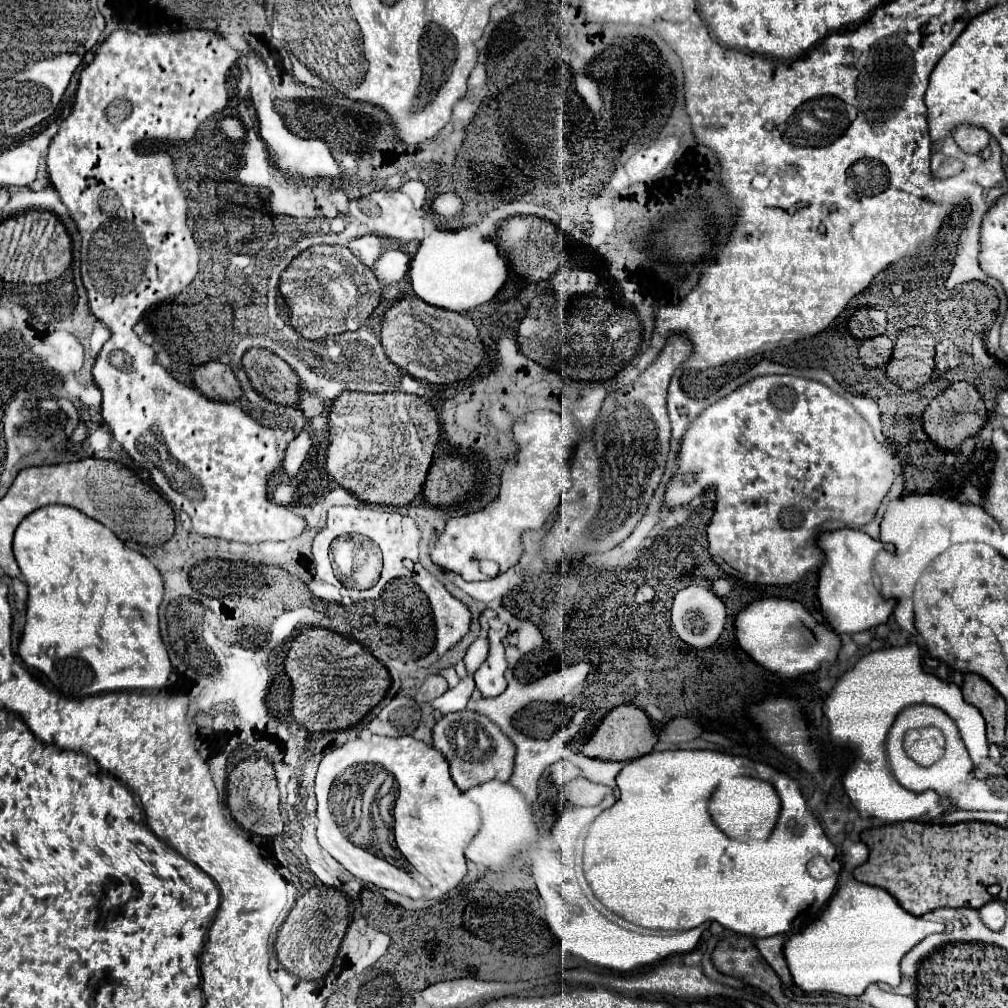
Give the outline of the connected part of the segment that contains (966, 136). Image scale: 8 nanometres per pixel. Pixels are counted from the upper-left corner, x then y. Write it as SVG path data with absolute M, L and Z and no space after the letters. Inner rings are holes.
M957 127L951 135L953 135L955 143L959 145L959 149L965 153L971 153L971 155L977 155L983 149L987 149L989 139L991 139L987 131L977 129L977 127Z

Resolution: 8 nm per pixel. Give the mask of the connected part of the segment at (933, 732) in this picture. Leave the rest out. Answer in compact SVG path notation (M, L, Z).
M917 729L909 731L905 735L905 749L911 759L915 759L921 765L931 765L937 759L941 759L945 747L945 739L939 729Z

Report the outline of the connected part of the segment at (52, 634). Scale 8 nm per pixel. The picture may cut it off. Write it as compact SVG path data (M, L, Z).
M47 505L33 513L29 513L17 527L15 539L13 539L13 553L17 559L17 565L23 573L23 579L27 583L27 611L25 611L25 627L23 637L19 643L19 657L39 671L43 671L49 681L61 689L61 695L73 695L73 697L89 697L105 691L135 691L135 689L161 689L167 683L167 677L171 673L171 661L167 655L167 649L159 635L159 603L163 597L163 579L155 565L141 555L139 551L129 549L111 529L97 523L95 519L87 517L85 513L67 507L67 505Z

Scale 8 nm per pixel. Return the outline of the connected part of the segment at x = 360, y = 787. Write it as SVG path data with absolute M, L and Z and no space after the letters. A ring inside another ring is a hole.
M371 735L369 739L349 741L343 747L339 747L339 749L335 749L335 751L331 751L323 757L323 761L319 765L319 771L317 771L317 779L315 779L315 795L317 795L317 819L319 819L319 825L317 825L319 845L329 855L333 855L355 877L359 877L363 881L369 881L377 887L397 891L399 895L405 895L405 897L411 897L411 899L439 899L447 891L455 889L461 883L461 879L465 877L465 873L467 873L465 847L479 831L479 813L477 813L477 807L465 797L465 793L461 793L457 789L457 785L453 783L453 779L449 775L447 759L435 747L413 739L411 735L397 737L397 739Z

